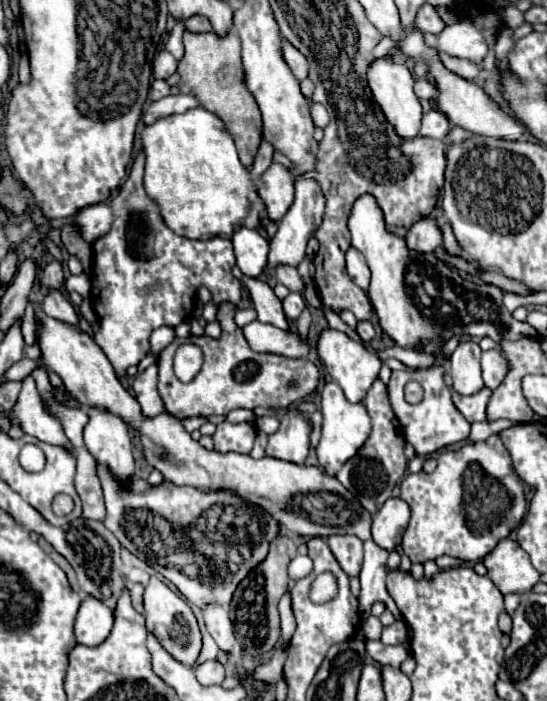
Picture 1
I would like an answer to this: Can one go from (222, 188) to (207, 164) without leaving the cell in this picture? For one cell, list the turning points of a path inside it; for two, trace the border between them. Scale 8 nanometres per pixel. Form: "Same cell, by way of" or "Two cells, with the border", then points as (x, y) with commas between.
Same cell, by way of (213, 182)

